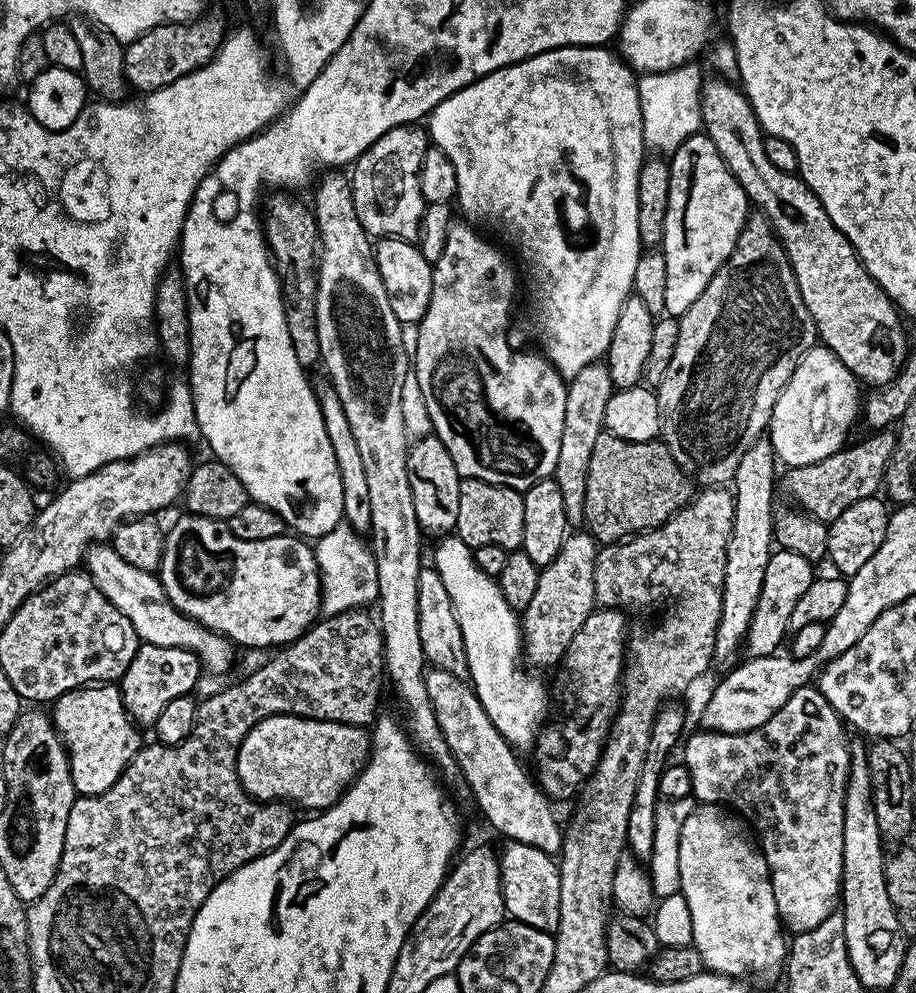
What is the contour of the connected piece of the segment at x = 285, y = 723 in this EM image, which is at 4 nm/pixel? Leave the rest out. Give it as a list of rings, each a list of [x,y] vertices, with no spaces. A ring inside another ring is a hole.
[[[271,715],[247,732],[239,747],[236,773],[248,796],[260,803],[287,802],[321,812],[340,800],[370,756],[371,733],[363,725],[296,715]]]

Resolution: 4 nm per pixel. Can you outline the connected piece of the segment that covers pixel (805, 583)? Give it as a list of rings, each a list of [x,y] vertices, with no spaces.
[[[785,550],[773,551],[762,578],[762,590],[758,594],[758,602],[754,606],[754,614],[750,618],[750,626],[746,637],[746,652],[749,657],[771,656],[777,651],[780,643],[785,643],[789,635],[790,614],[794,614],[794,606],[798,606],[798,598],[806,594],[814,579],[814,566],[806,562],[806,558],[798,553]]]

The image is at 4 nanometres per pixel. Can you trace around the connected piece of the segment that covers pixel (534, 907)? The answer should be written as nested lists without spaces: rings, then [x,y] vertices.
[[[505,843],[500,857],[500,881],[504,887],[504,911],[513,920],[555,933],[560,918],[560,869],[551,855],[534,846]]]

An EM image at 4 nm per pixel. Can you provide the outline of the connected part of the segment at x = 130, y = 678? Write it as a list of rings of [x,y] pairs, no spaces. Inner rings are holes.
[[[141,643],[140,649],[134,654],[134,662],[126,666],[126,674],[118,681],[120,693],[124,696],[124,709],[137,725],[155,726],[168,703],[174,702],[174,698],[179,696],[189,695],[197,687],[200,672],[200,659],[190,650]]]

